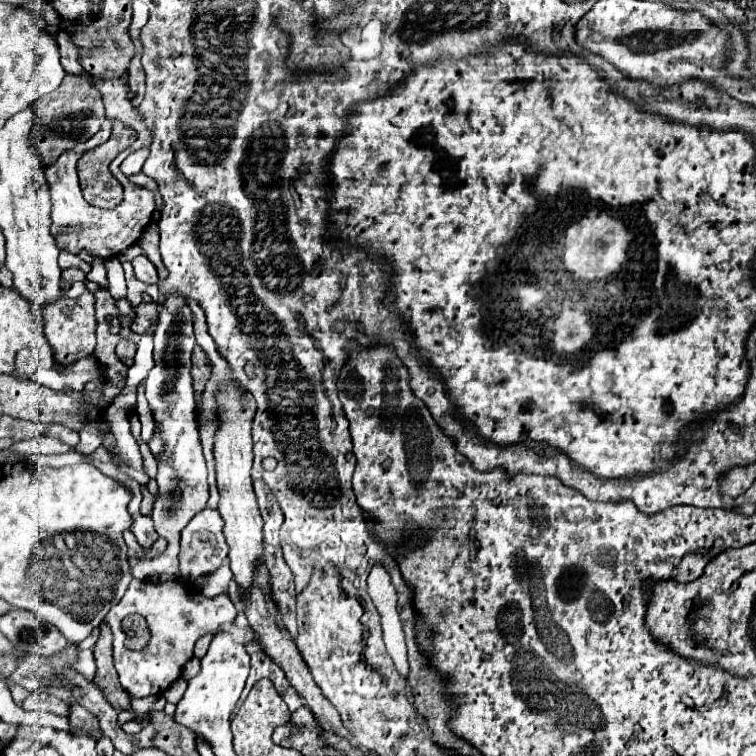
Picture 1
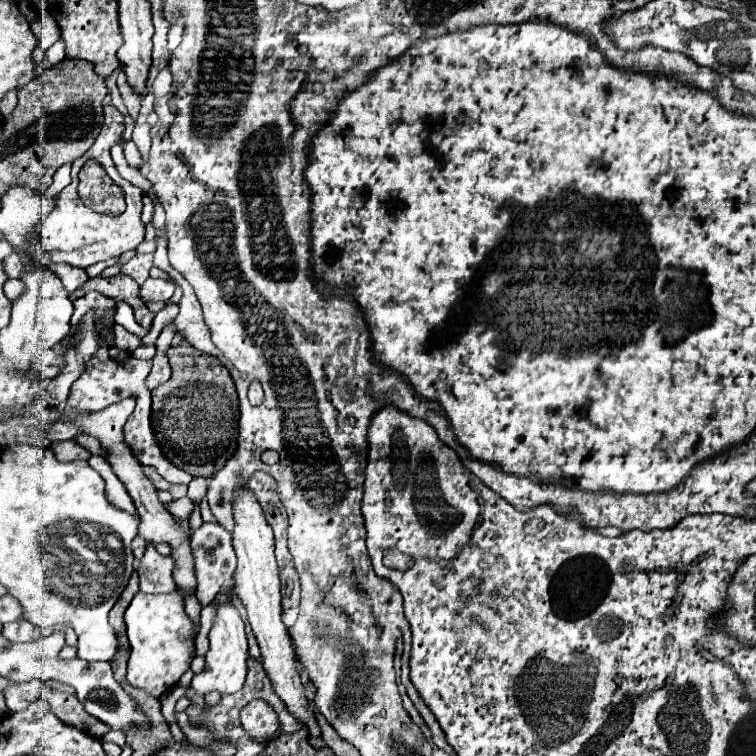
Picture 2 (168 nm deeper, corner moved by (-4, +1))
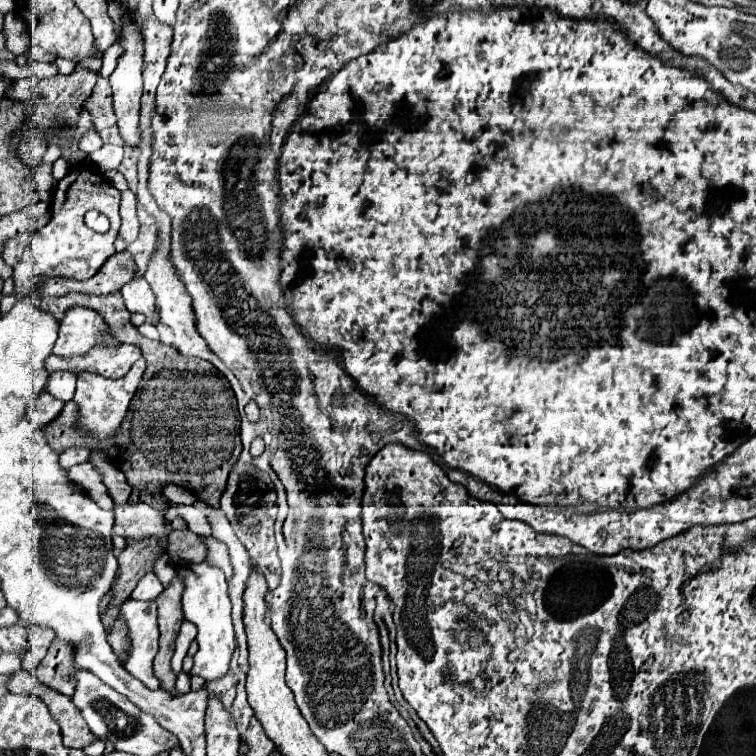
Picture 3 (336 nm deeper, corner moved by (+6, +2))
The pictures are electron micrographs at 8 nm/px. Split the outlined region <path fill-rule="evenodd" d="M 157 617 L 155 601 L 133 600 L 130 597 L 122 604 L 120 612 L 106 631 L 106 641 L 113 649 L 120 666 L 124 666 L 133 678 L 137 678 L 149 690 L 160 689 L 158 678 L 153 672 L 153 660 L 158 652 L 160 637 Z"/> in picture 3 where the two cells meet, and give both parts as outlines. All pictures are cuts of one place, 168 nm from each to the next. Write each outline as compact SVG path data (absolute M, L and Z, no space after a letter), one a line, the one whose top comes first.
M130 597L122 604L120 613L128 626L131 645L125 669L149 690L160 689L153 672L153 660L158 652L160 637L156 602L133 600Z
M117 613L115 620L106 631L106 641L114 651L120 666L126 665L127 654L131 650L129 629L121 613Z

